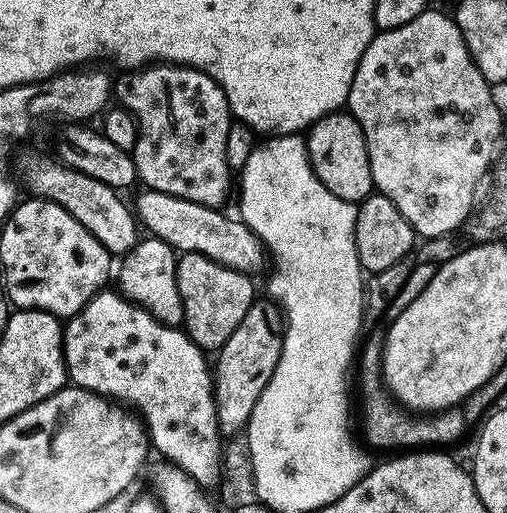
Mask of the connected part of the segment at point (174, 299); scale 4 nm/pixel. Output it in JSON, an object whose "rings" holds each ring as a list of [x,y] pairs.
{"rings":[[[148,235],[127,251],[121,260],[123,265],[120,268],[118,265],[117,268],[118,291],[132,304],[148,312],[153,319],[160,320],[170,328],[180,327],[183,322],[183,307],[175,278],[176,259],[177,253],[174,248],[170,248],[166,242],[158,240],[156,236]]]}

